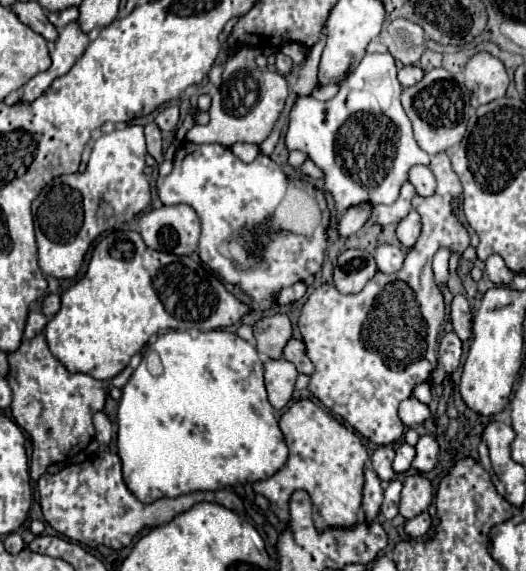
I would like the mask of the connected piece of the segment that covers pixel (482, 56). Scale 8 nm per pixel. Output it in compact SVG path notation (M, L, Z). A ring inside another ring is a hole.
M480 52L468 60L464 76L466 90L470 94L470 104L474 108L502 98L510 82L504 64L486 52Z

